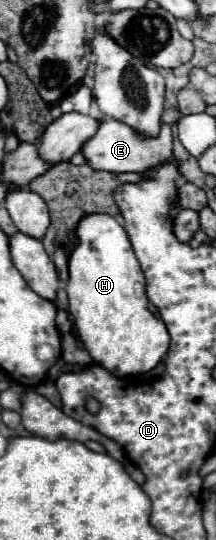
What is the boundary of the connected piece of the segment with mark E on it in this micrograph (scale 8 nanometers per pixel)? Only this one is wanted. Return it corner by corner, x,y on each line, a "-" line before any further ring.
101,119
97,133
87,139
81,147
83,157
95,171
109,171
109,173
145,173
153,169
155,165
161,165
163,161
169,161
173,157
173,145
171,145
171,125
163,123
161,133
157,137
143,137
141,133
135,133
135,129
123,125
115,119

